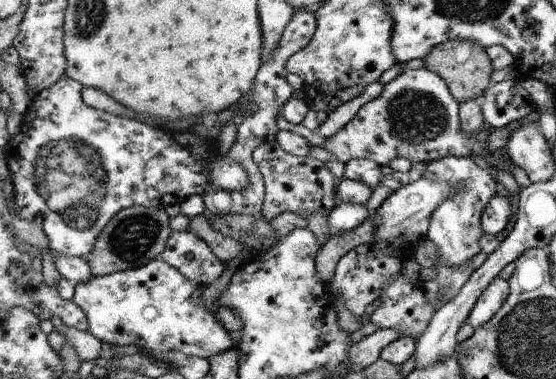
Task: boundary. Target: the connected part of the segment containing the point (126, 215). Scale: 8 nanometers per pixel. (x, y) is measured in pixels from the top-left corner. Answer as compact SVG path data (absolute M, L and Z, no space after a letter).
M137 206L122 211L105 228L94 252L87 258L95 277L105 277L132 269L141 269L160 258L172 236L165 208Z

